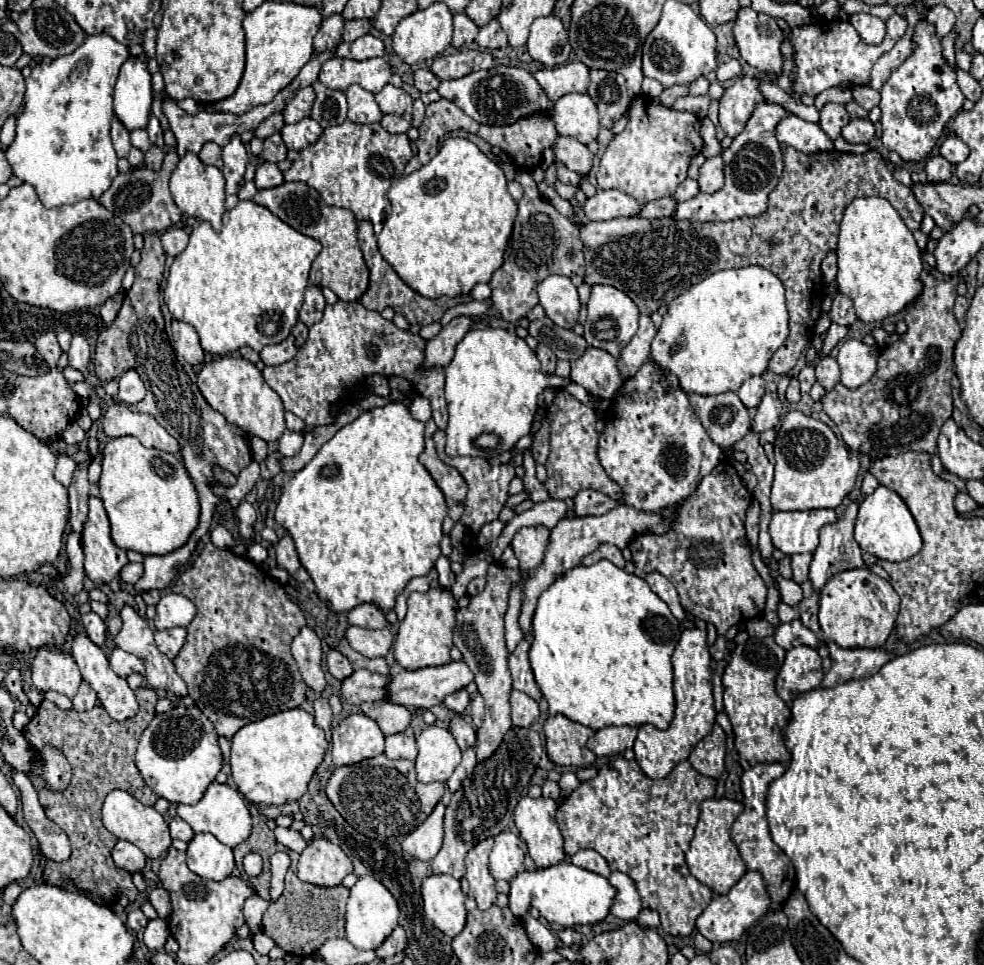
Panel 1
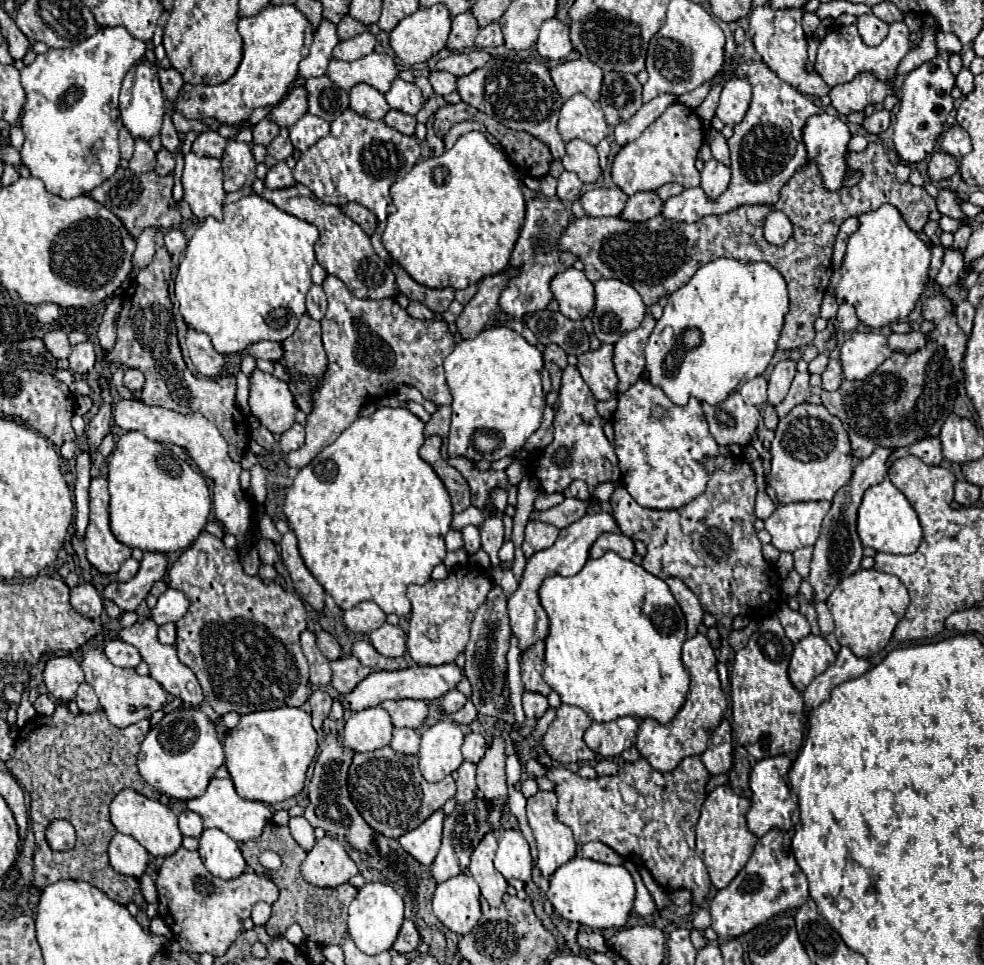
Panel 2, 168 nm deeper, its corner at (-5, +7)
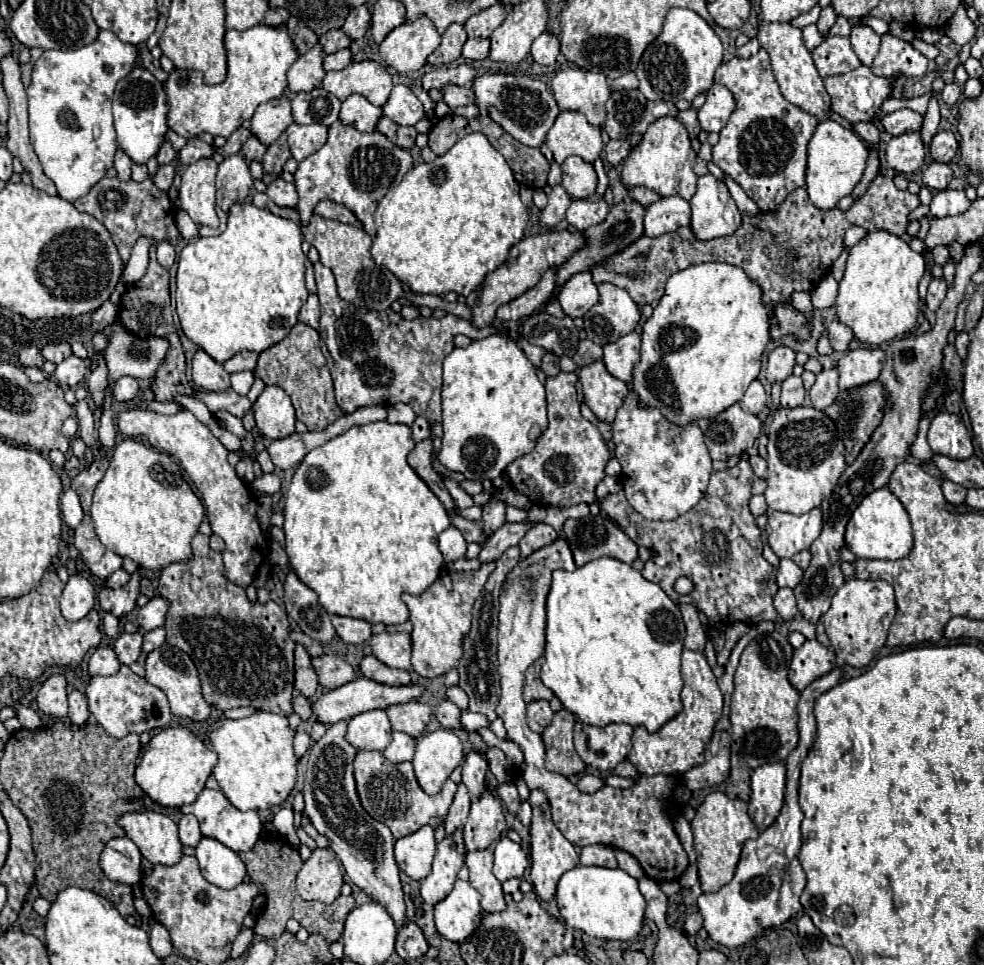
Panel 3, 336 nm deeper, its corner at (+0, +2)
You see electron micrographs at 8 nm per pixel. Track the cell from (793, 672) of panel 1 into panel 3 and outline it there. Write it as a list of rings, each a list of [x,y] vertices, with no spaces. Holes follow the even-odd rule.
[[[811,639],[811,641],[805,641],[793,653],[789,681],[797,691],[803,691],[809,683],[813,683],[815,679],[833,671],[835,667],[837,667],[835,651],[823,647],[817,639]]]

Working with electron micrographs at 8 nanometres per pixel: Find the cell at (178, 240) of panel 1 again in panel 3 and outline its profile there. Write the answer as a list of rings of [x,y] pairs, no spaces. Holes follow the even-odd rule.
[[[167,241],[157,243],[157,263],[165,269],[169,269],[175,263],[175,249]]]

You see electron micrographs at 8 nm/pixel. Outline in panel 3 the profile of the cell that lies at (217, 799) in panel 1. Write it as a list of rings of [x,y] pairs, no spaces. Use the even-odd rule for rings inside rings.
[[[203,789],[195,803],[189,803],[189,805],[181,807],[181,813],[193,813],[199,819],[201,833],[205,837],[213,837],[213,839],[221,841],[225,847],[233,849],[235,853],[253,849],[253,845],[261,837],[261,827],[263,825],[261,825],[261,819],[257,815],[257,811],[239,811],[239,809],[235,809],[221,791]]]

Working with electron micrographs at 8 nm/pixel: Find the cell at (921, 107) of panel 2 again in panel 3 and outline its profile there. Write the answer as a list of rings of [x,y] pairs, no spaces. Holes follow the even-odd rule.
[[[903,133],[899,137],[893,137],[887,143],[885,149],[887,165],[903,175],[909,175],[917,169],[921,169],[925,161],[925,147],[919,133]]]

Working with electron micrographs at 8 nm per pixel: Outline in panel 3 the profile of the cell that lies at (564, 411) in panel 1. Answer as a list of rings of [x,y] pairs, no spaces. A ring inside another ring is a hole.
[[[559,373],[547,377],[547,409],[549,409],[549,427],[539,437],[535,449],[525,457],[513,461],[505,471],[509,483],[519,493],[525,493],[535,505],[553,505],[553,507],[571,507],[579,503],[591,505],[597,501],[595,487],[605,477],[605,465],[611,459],[611,453],[591,421],[583,419],[579,411],[579,401],[575,393],[577,373]]]

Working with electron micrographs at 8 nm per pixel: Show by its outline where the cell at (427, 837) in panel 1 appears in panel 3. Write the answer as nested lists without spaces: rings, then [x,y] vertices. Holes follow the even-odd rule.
[[[425,825],[395,843],[395,859],[399,863],[399,869],[415,881],[423,881],[431,873],[431,863],[435,855],[433,833],[433,827]]]

